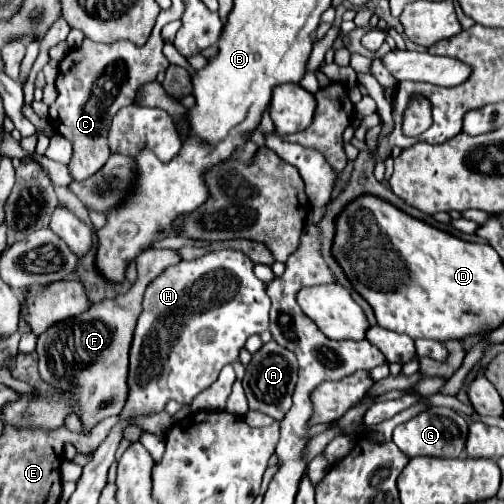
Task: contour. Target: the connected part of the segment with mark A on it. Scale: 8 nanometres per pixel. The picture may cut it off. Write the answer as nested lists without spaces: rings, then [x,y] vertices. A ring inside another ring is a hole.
[[[275,340],[263,344],[247,364],[247,372],[243,378],[243,388],[249,400],[249,408],[265,412],[275,420],[283,420],[291,408],[291,394],[297,384],[297,370],[299,366],[297,366],[295,352],[279,346]]]

